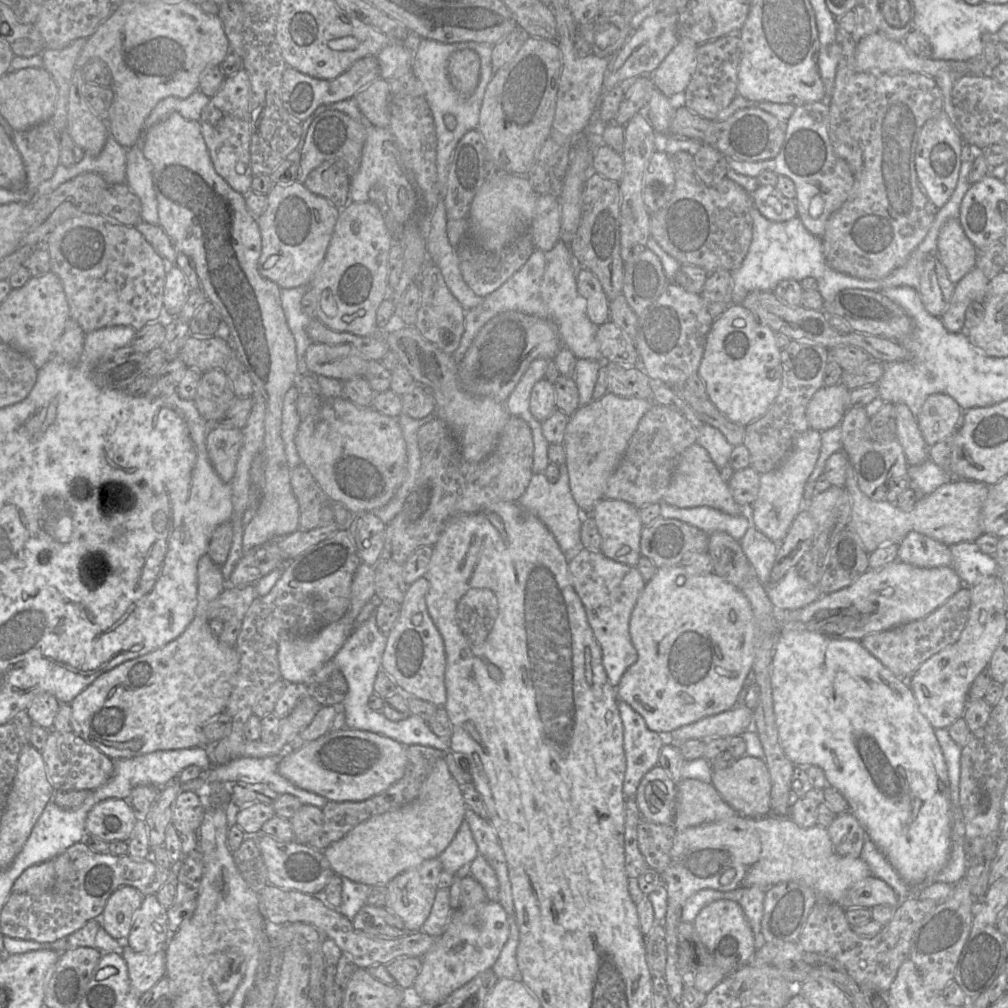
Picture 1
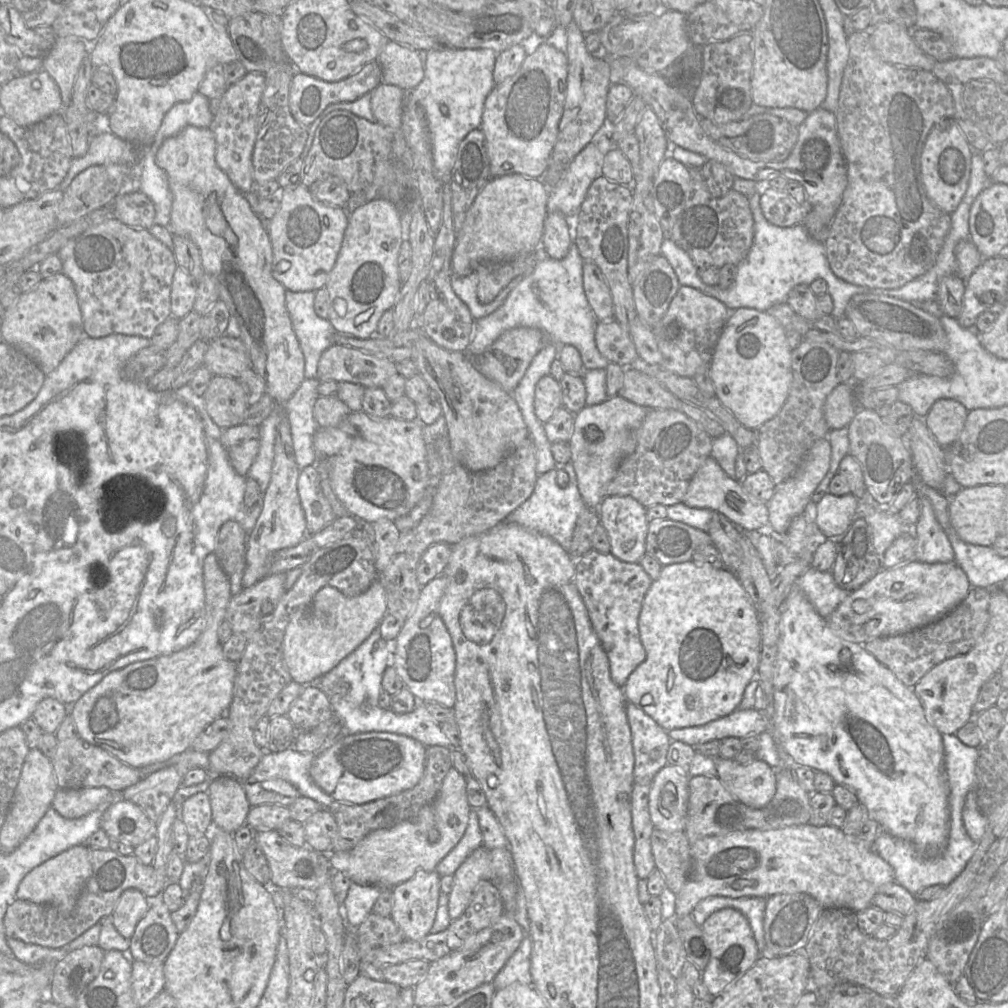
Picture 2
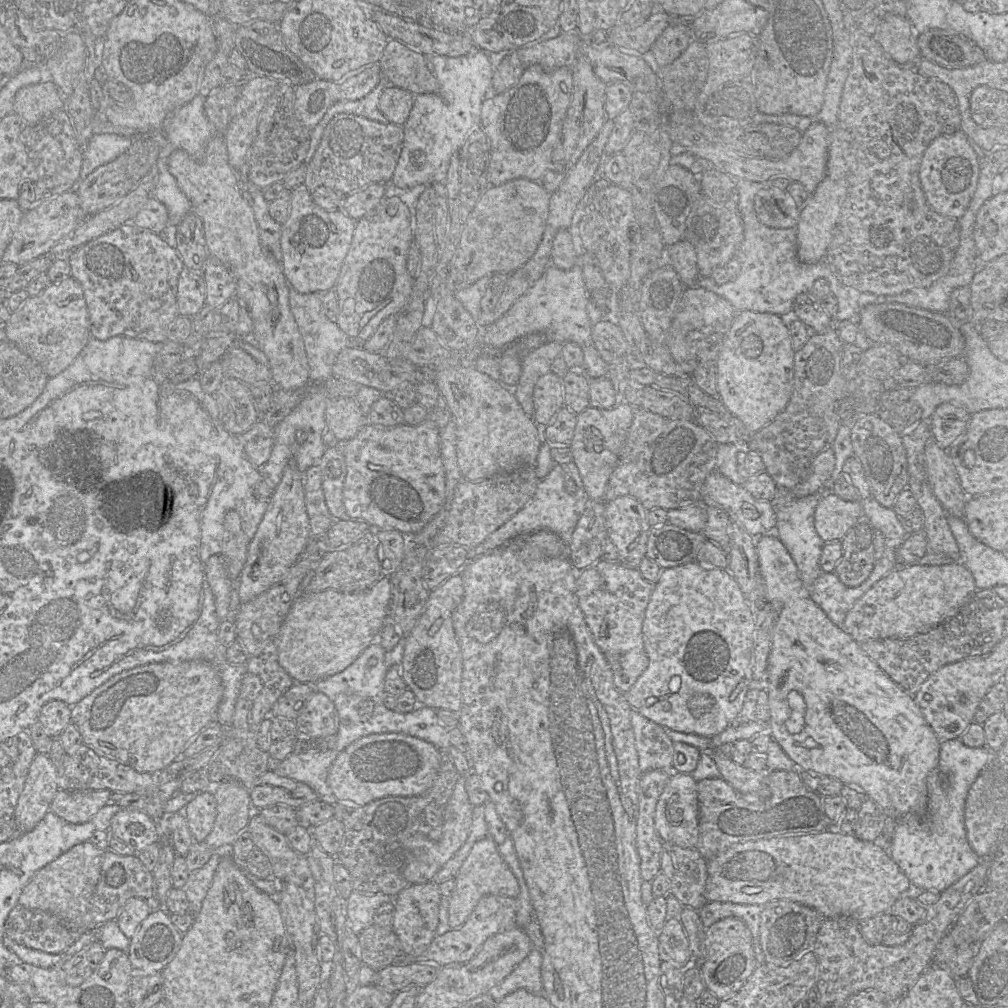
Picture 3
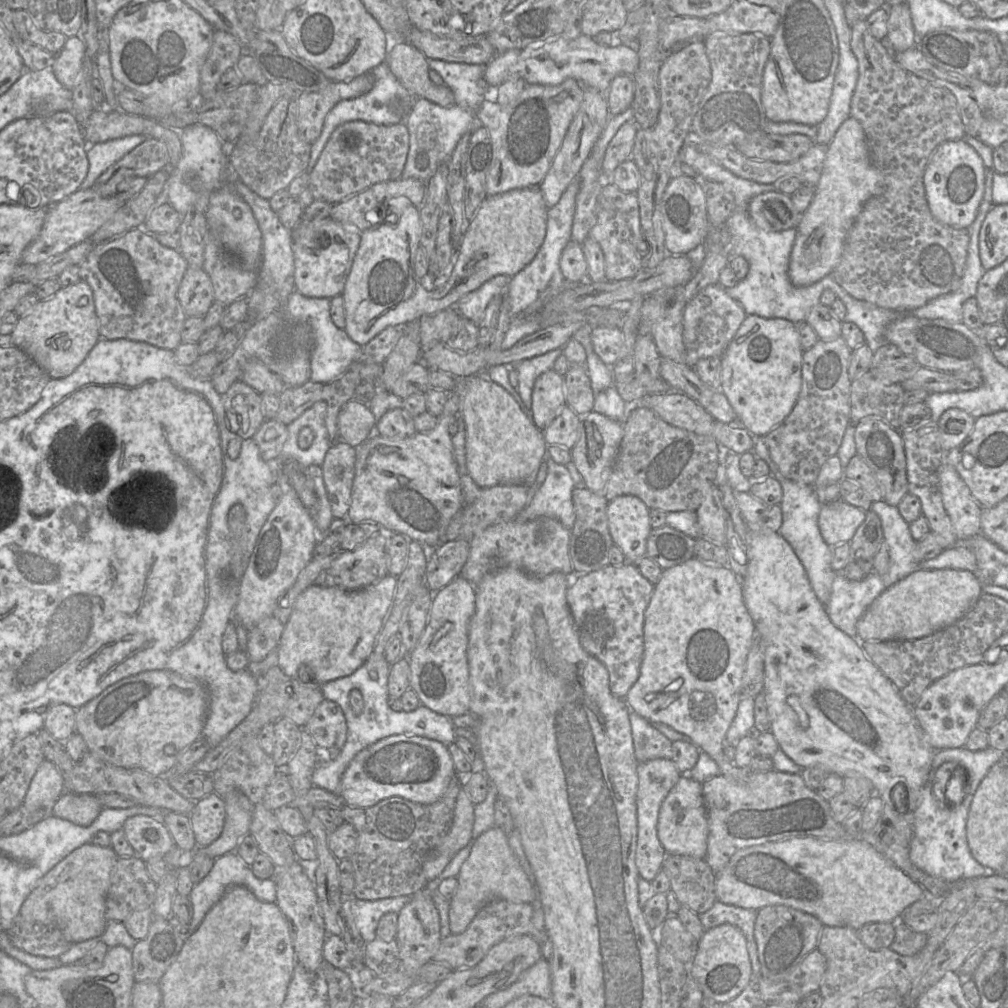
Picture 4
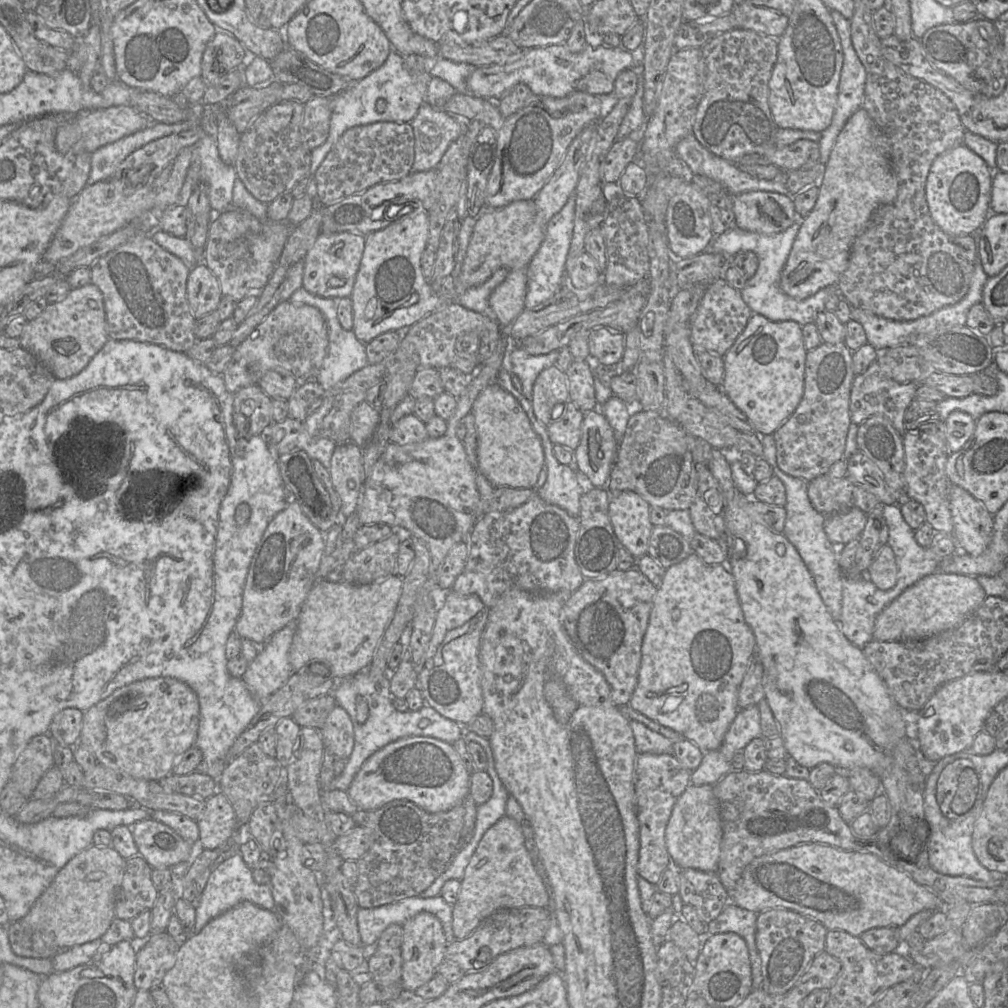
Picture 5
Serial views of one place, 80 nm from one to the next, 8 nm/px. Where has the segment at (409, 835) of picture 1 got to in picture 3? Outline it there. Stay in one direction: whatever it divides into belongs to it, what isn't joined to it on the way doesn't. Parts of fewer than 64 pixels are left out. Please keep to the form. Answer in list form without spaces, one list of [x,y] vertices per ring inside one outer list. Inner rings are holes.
[[[461,775],[445,808],[441,837],[437,841],[432,841],[429,837],[416,833],[403,841],[404,863],[402,876],[409,884],[431,881],[442,866],[464,844],[470,833],[473,807],[465,789],[465,776]]]

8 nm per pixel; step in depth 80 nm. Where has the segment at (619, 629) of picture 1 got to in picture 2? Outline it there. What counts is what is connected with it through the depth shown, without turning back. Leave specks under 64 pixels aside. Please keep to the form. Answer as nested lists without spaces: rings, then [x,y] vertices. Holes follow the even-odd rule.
[[[593,549],[580,558],[574,559],[574,563],[575,585],[586,607],[591,625],[608,657],[611,679],[619,687],[622,687],[629,675],[646,658],[646,652],[639,636],[638,617],[644,596],[652,583],[652,579],[639,563],[623,562],[610,553],[601,554]]]

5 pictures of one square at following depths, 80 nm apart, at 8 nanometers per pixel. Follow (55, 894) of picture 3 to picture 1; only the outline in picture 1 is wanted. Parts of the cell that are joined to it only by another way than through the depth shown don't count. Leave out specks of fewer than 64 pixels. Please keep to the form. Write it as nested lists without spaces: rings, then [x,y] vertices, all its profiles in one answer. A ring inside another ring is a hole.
[[[53,859],[27,868],[15,881],[12,892],[40,895],[50,890],[56,880]]]

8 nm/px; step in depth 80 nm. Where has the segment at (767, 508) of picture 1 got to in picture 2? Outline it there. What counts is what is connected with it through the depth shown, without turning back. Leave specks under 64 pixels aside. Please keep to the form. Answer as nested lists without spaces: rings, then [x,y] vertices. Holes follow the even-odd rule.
[[[826,439],[818,440],[806,455],[797,472],[787,480],[775,485],[772,497],[767,501],[769,527],[777,533],[785,533],[796,516],[801,514],[811,500],[817,486],[826,476],[831,462],[832,449]]]

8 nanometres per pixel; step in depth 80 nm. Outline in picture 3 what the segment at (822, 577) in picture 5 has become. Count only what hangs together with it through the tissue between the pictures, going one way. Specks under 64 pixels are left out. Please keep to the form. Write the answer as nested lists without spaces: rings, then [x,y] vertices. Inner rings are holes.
[[[788,492],[781,494],[774,502],[777,510],[776,535],[784,544],[804,584],[810,588],[819,575],[823,572],[819,565],[824,542],[817,534],[814,525],[815,510],[820,501],[818,494],[811,494],[802,498],[788,497]]]

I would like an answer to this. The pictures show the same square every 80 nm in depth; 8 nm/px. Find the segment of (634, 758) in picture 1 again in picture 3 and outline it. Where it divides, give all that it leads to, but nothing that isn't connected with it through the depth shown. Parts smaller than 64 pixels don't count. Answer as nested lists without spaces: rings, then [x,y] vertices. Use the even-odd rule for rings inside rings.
[[[631,708],[630,722],[634,733],[639,770],[672,770],[673,742],[661,725]]]

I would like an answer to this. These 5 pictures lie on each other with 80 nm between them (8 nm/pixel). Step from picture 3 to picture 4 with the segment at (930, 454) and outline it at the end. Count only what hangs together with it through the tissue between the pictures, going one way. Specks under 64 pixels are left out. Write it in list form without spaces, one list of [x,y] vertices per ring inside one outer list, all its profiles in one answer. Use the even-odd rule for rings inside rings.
[[[943,462],[938,470],[944,508],[958,542],[981,534],[982,507],[955,468]]]

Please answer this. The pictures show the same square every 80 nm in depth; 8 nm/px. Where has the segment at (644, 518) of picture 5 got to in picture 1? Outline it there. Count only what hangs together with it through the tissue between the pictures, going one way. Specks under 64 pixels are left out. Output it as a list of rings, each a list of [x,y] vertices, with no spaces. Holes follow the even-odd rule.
[[[604,496],[590,516],[601,536],[600,552],[616,562],[636,566],[641,557],[640,538],[644,526],[639,509],[626,501]]]

